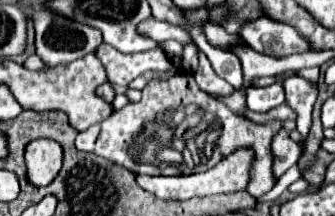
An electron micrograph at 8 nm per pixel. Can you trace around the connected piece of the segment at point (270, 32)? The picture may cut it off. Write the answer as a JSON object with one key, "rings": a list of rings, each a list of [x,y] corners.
{"rings":[[[258,17],[240,27],[240,37],[258,53],[272,57],[286,57],[308,49],[306,41],[292,25],[278,23],[270,17]]]}

